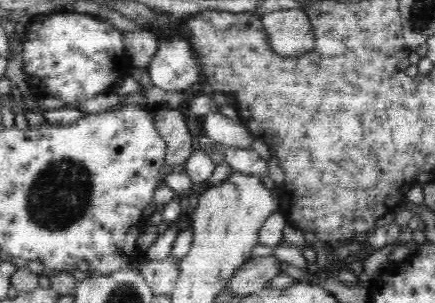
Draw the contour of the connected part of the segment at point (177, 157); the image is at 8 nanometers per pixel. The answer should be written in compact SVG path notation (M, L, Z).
M161 108L155 113L154 125L166 142L166 164L181 166L193 153L193 141L187 129L185 115L177 108Z

